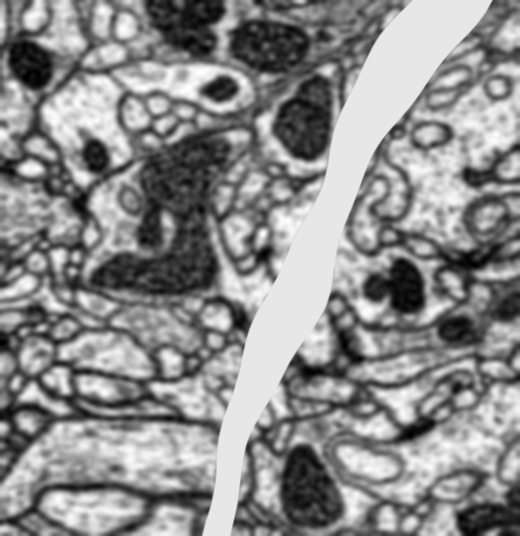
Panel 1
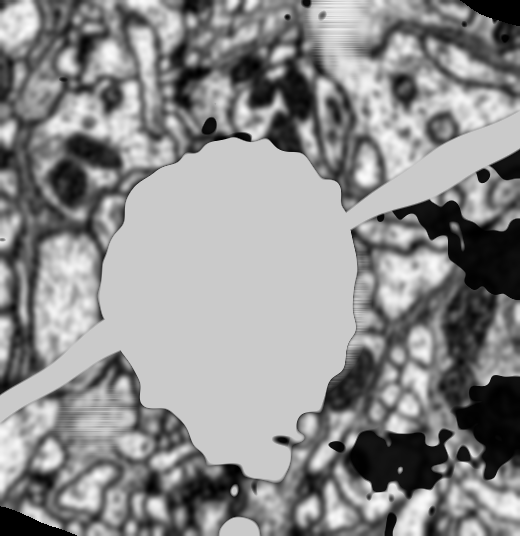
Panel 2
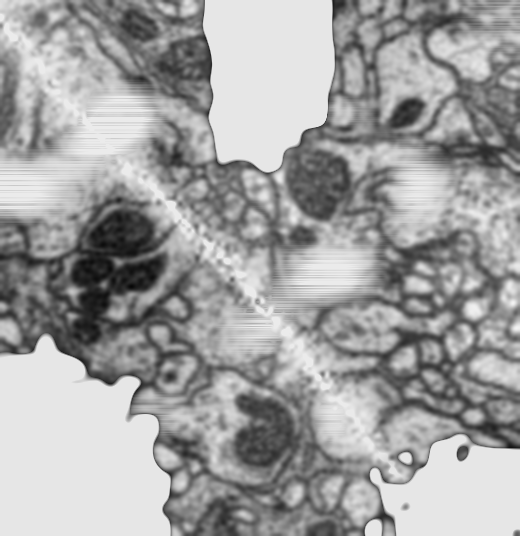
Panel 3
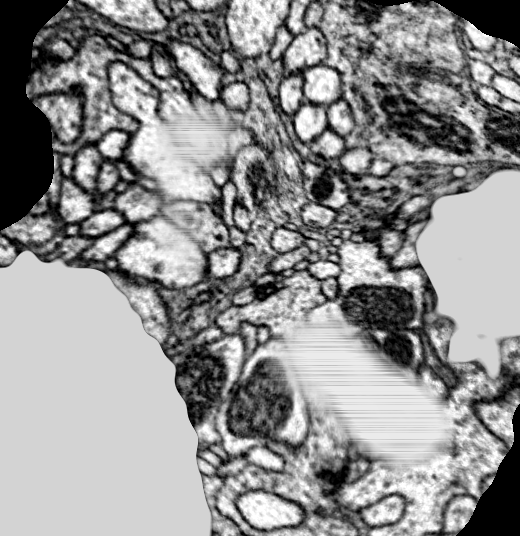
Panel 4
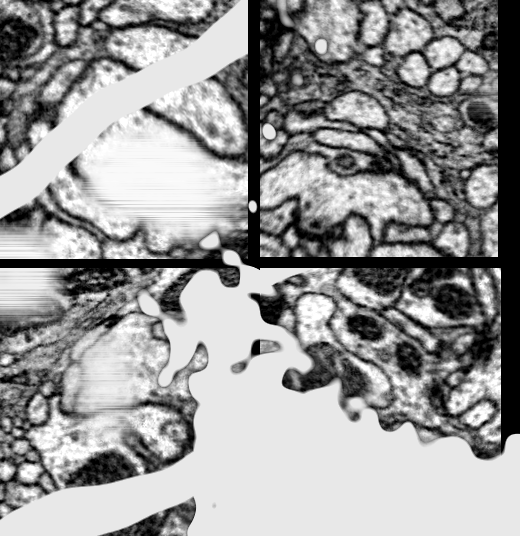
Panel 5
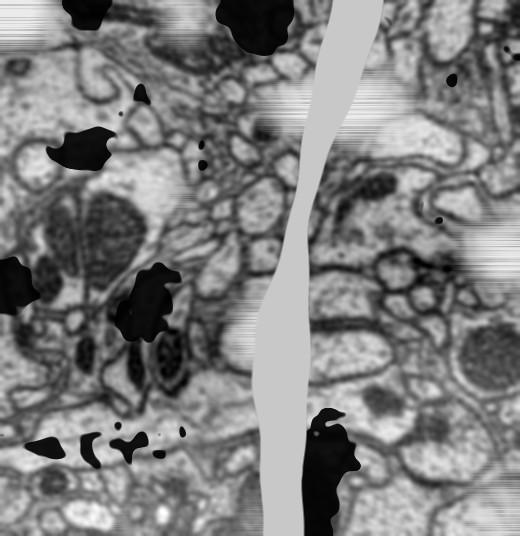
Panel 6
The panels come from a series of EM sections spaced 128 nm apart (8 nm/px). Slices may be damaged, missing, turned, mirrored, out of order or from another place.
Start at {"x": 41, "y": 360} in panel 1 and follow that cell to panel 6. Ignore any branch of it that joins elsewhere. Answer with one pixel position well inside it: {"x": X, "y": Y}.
{"x": 489, "y": 293}

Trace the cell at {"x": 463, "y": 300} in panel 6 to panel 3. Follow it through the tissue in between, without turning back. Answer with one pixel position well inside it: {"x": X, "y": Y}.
{"x": 450, "y": 275}

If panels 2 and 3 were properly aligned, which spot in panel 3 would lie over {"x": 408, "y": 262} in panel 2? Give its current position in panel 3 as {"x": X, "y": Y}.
{"x": 184, "y": 135}

